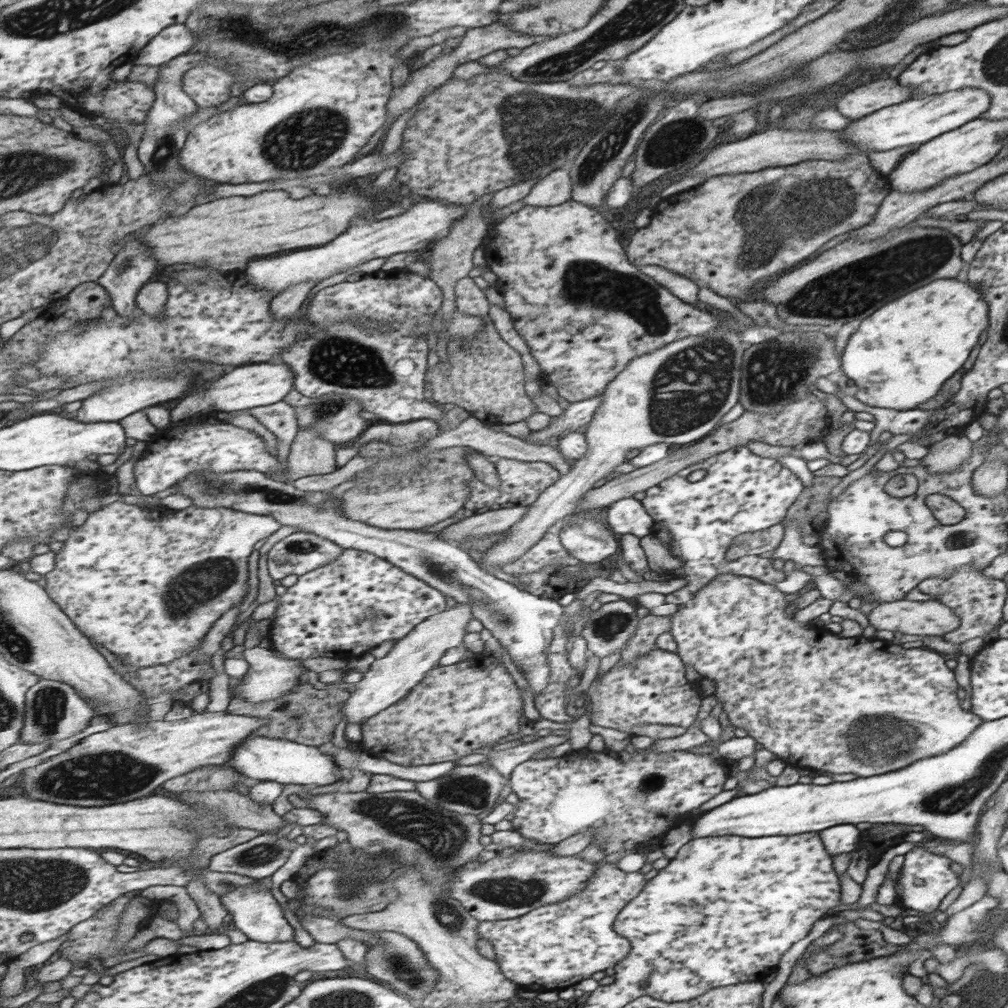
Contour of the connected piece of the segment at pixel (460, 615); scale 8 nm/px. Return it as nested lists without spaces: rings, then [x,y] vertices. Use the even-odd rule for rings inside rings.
[[[453,602],[445,613],[428,617],[420,625],[396,642],[394,647],[382,658],[375,659],[368,672],[355,684],[349,700],[343,705],[342,713],[348,719],[347,724],[362,722],[365,718],[376,716],[381,710],[396,705],[398,701],[417,686],[434,668],[446,650],[462,644],[466,636],[466,626],[470,618],[470,603]]]

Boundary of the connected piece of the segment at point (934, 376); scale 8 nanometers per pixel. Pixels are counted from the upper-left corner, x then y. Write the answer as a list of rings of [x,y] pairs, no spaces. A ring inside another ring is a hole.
[[[938,280],[930,286],[922,286],[922,290],[914,290],[914,294],[904,294],[866,318],[849,337],[841,356],[841,368],[854,382],[854,399],[860,403],[894,410],[918,409],[920,404],[934,398],[940,386],[962,368],[986,326],[988,304],[984,302],[982,294],[978,294],[976,286],[972,288],[968,282],[956,280]]]

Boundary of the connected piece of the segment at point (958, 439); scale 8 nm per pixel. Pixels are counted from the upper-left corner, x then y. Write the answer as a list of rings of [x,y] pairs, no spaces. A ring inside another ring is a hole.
[[[951,435],[938,442],[930,444],[928,454],[921,463],[930,472],[950,474],[954,473],[964,461],[972,455],[973,442],[965,435]]]

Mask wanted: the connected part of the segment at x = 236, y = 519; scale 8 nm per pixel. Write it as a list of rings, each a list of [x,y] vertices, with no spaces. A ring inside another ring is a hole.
[[[118,501],[106,505],[102,510],[91,513],[86,523],[78,528],[71,528],[68,534],[62,536],[64,547],[56,554],[56,568],[45,575],[46,588],[53,599],[77,622],[77,625],[93,639],[94,643],[101,643],[116,654],[124,665],[138,666],[138,668],[154,668],[154,666],[168,666],[178,659],[189,655],[197,646],[204,642],[204,638],[212,626],[228,614],[242,598],[248,594],[248,580],[250,580],[250,556],[256,552],[256,544],[270,538],[274,532],[283,527],[280,520],[272,515],[250,514],[232,508],[192,508],[182,509],[180,512],[162,512],[158,516],[154,510],[144,510],[140,505],[126,504]]]

